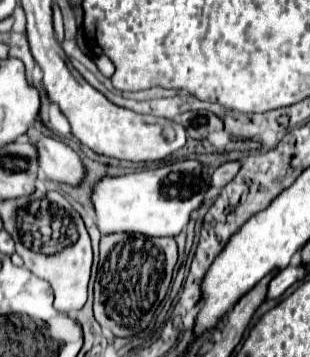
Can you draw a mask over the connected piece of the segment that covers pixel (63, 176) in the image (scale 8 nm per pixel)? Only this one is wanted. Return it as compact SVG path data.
M42 138L38 142L38 154L40 154L40 168L50 180L64 182L68 186L82 184L86 168L82 164L82 158L68 144L56 138Z

